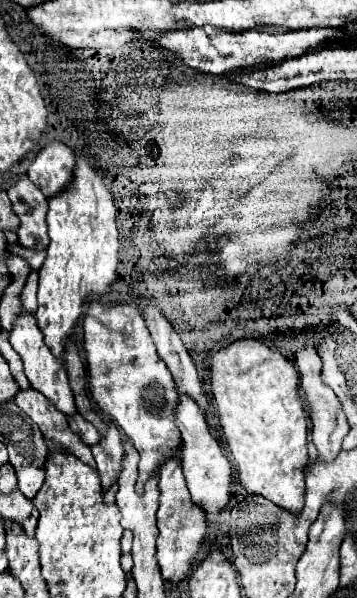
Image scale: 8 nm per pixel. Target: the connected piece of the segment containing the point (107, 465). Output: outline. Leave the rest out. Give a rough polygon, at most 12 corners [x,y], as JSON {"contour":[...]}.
{"contour":[[108,421],[92,455],[104,489],[118,479],[124,455],[120,431]]}

